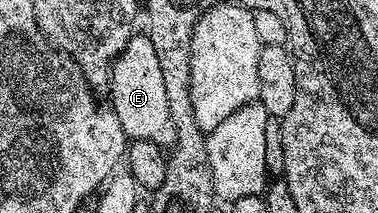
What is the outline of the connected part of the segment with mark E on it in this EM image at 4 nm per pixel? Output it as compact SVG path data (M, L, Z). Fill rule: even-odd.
M133 36L114 59L107 90L113 93L111 109L115 116L119 116L119 124L123 124L126 139L151 140L151 144L156 146L172 147L177 139L177 129L171 120L171 104L167 104L159 56L155 56L155 48L148 36Z

